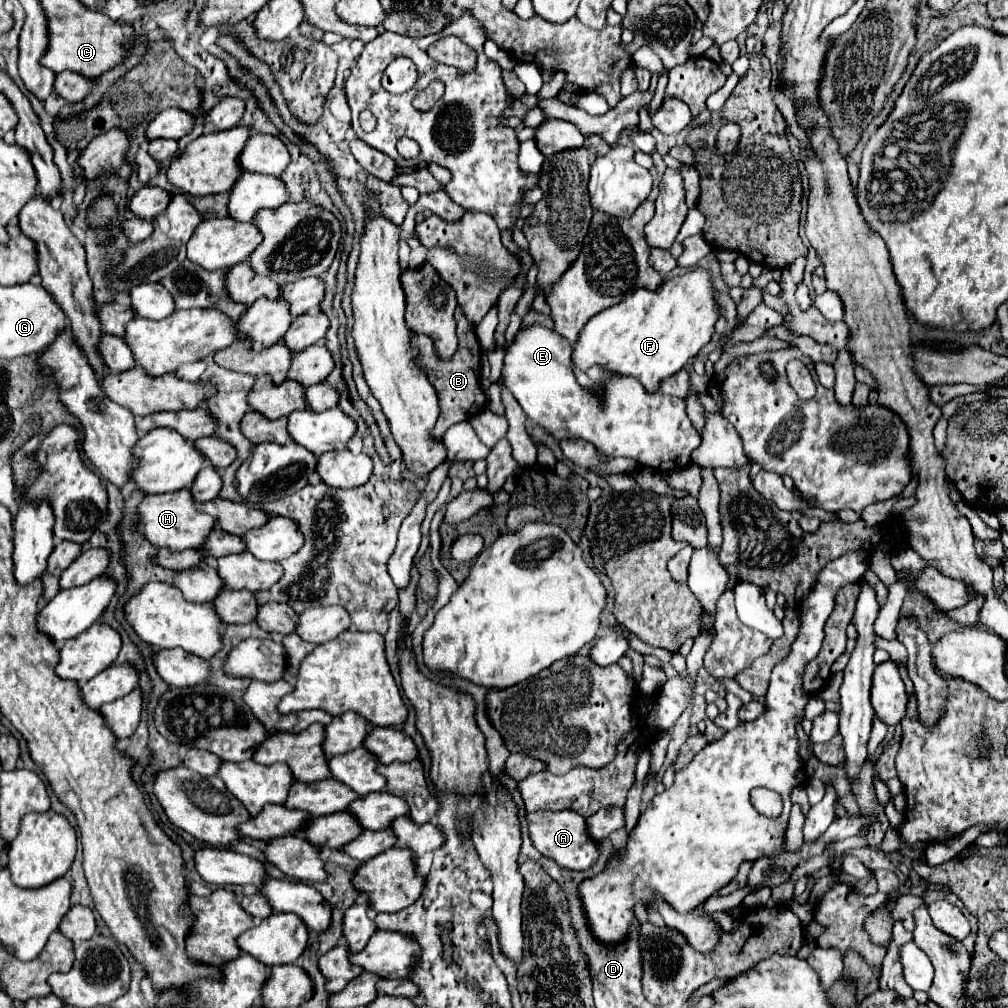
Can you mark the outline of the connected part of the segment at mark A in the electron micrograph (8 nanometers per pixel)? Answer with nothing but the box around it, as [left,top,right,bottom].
[525,811,599,871]

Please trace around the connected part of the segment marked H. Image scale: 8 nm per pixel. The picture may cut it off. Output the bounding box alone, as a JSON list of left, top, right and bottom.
[137,489,215,551]

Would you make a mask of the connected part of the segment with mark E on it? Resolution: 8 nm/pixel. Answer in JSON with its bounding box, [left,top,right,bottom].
[503,325,701,471]

